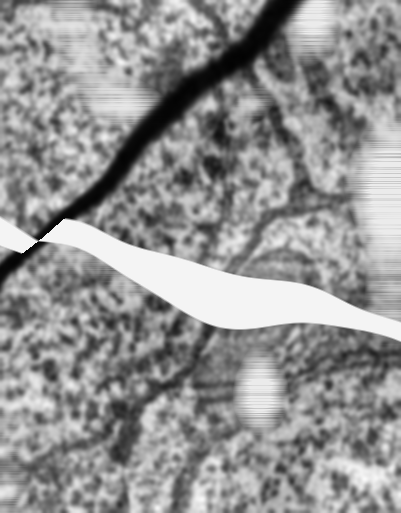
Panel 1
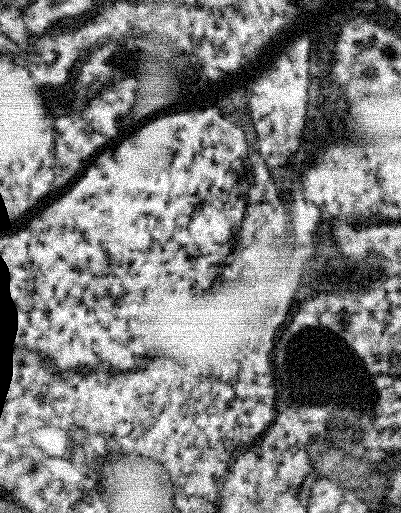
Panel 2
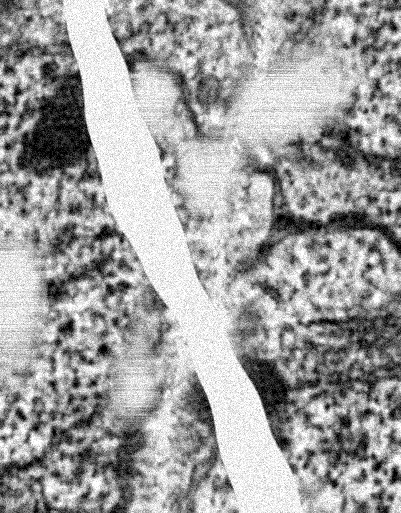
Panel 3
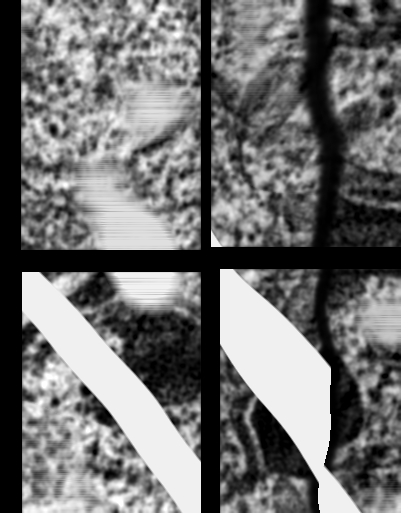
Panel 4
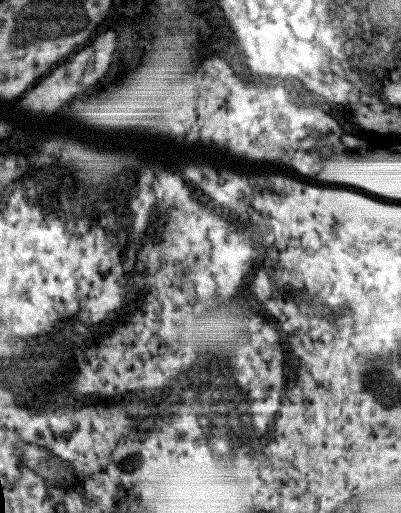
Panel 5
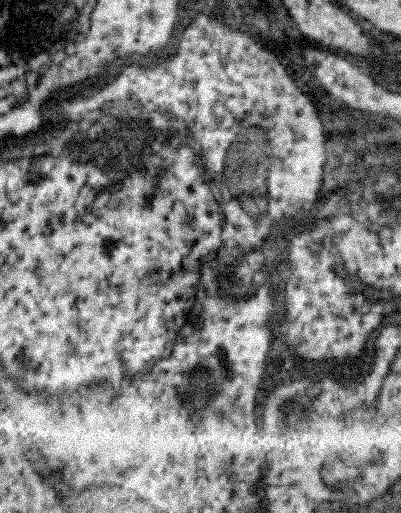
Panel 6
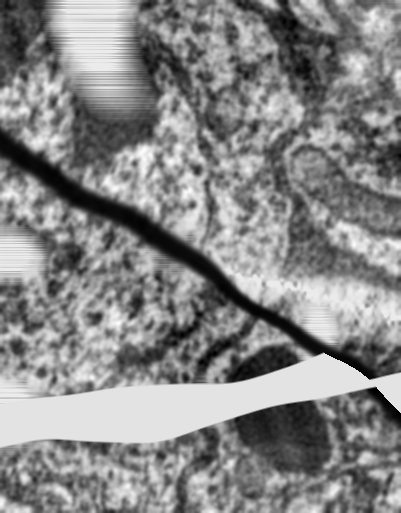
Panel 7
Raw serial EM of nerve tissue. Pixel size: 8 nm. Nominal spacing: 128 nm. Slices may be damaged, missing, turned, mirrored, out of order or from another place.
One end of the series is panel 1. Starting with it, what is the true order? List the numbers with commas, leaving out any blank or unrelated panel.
1, 3, 7, 4, 2, 6, 5

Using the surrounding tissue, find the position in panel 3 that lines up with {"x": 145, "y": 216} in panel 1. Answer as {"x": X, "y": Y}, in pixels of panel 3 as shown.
{"x": 97, "y": 288}

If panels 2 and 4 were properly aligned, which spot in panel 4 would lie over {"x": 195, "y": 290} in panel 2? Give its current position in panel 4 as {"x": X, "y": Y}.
{"x": 192, "y": 73}

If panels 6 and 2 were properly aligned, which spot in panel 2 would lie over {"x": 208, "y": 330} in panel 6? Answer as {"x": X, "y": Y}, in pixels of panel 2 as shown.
{"x": 228, "y": 276}

